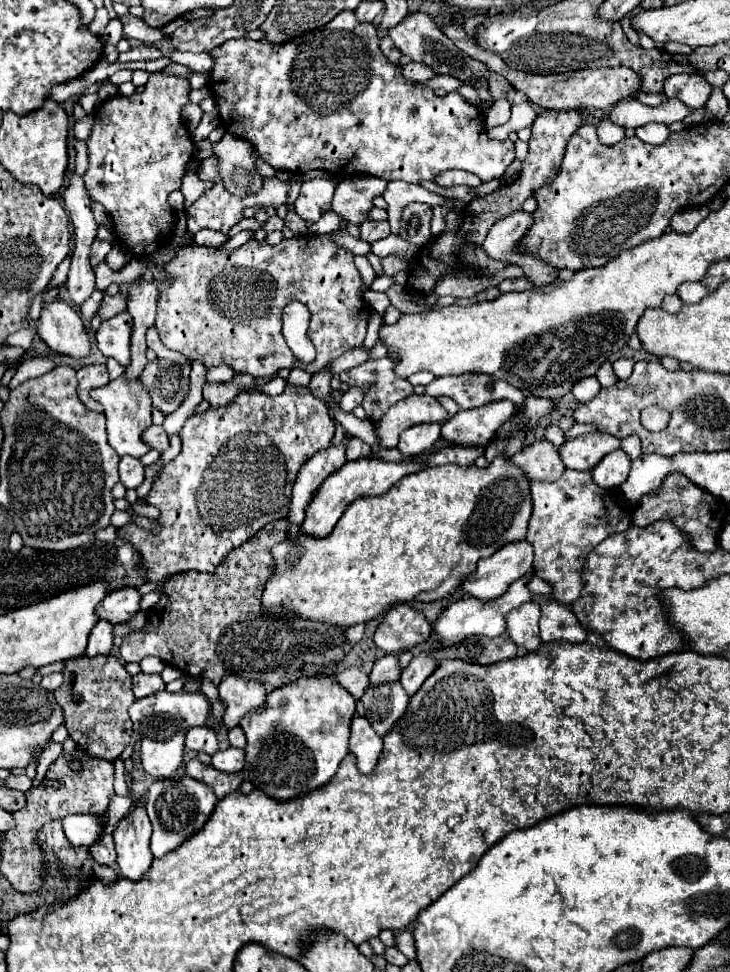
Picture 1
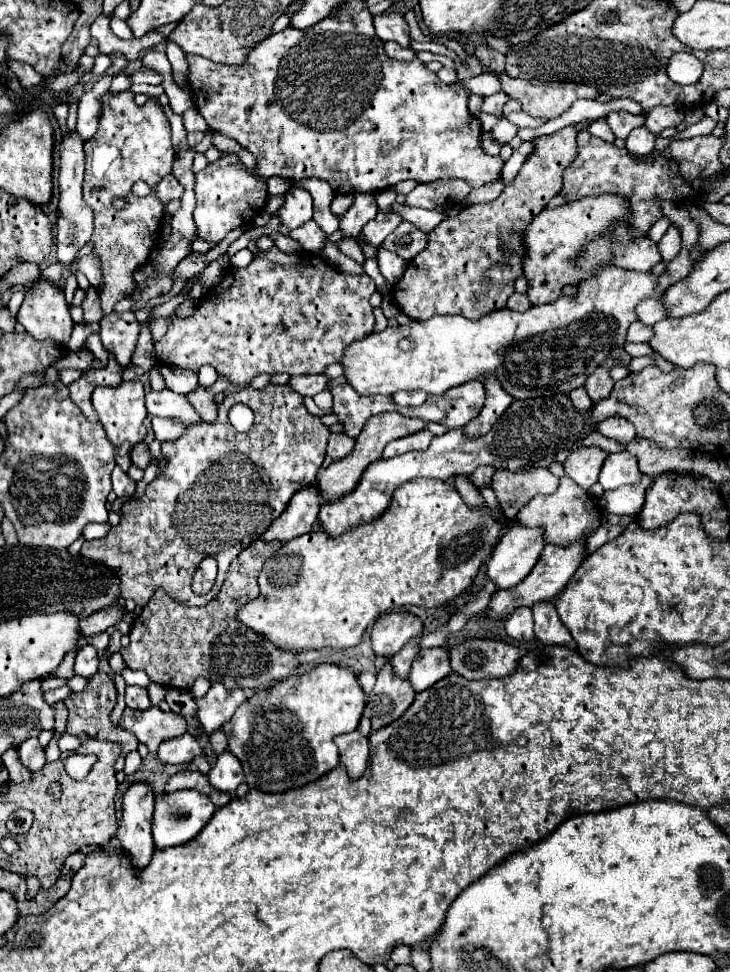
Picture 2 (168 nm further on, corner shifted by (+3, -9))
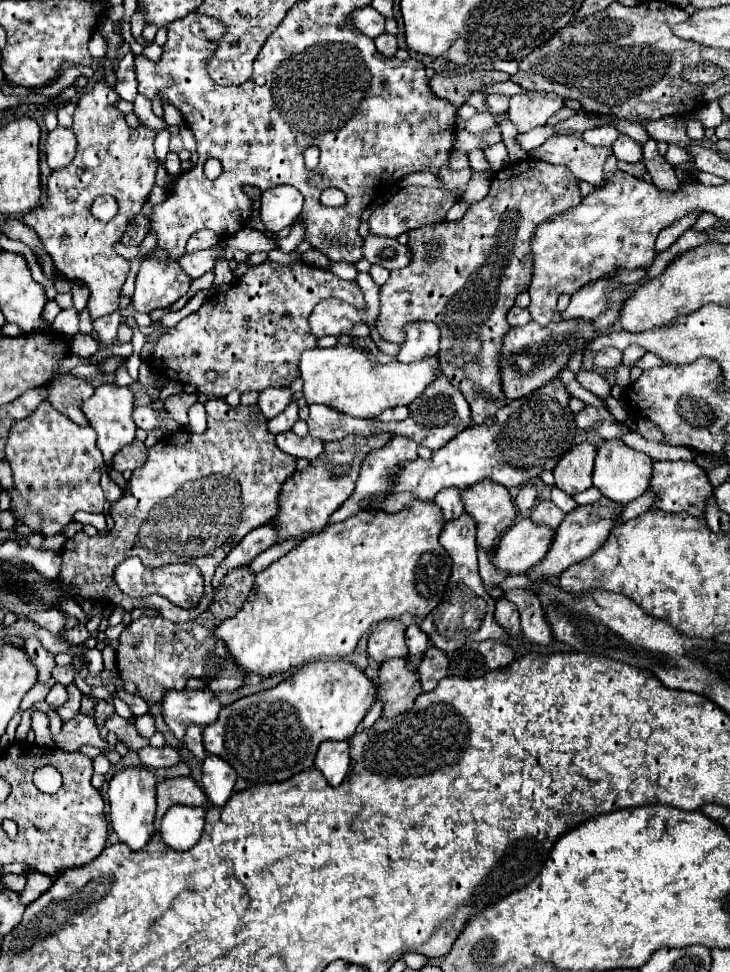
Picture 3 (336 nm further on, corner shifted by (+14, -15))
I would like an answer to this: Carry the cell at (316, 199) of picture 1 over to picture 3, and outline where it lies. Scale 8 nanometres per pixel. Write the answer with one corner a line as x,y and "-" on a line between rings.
292,185
272,187
262,193
260,217
268,233
278,233
284,227
294,225
302,211
302,195

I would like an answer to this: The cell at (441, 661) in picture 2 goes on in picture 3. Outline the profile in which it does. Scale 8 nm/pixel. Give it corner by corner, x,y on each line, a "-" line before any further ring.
430,647
418,667
418,675
422,681
422,689
424,691
432,691
436,689
438,681
444,679
448,675
448,655
444,651
440,651
438,647

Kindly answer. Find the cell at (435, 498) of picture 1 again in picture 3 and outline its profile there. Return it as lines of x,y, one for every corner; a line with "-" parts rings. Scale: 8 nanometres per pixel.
416,501
410,509
398,513
360,511
342,523
328,525
320,533
304,537
290,553
258,573
242,611
222,621
214,629
214,637
224,641
230,657
246,675
272,677
318,657
342,659
356,649
362,635
374,623
398,619
404,613
426,617
438,605
452,565
438,543
442,527
440,507
434,501

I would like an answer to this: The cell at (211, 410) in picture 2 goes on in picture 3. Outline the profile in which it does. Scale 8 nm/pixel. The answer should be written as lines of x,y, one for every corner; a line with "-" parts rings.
182,391
182,393
176,393
176,395
166,397
164,407
166,407
166,411
170,413
170,417
172,417
180,427
188,427
188,409
190,409
190,405
194,405
196,401
198,401
196,395

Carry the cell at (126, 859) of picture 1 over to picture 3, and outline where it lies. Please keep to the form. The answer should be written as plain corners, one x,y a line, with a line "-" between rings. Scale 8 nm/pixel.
128,767
118,771
110,779
110,819
112,827
122,843
130,849
142,849
154,833
154,811
156,811
156,777
148,767

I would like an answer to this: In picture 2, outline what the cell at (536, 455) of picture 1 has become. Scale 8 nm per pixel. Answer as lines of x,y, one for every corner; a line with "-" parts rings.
533,467
519,473
507,473
507,469
497,469
491,479
491,489
509,519
515,519
517,511
539,493
555,493
559,487
559,477
555,477
545,467

